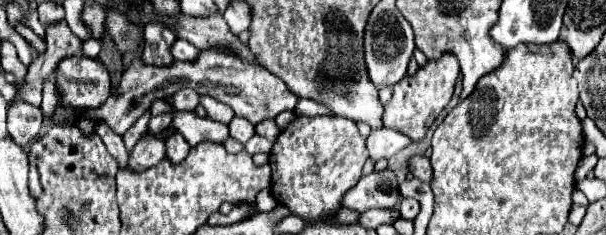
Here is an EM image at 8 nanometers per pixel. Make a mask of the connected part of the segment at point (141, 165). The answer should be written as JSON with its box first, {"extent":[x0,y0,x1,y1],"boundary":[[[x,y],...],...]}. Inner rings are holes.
{"extent":[129,133,165,171],"boundary":[[[148,133],[139,139],[135,149],[129,153],[129,167],[133,171],[145,171],[165,159],[165,143]]]}

